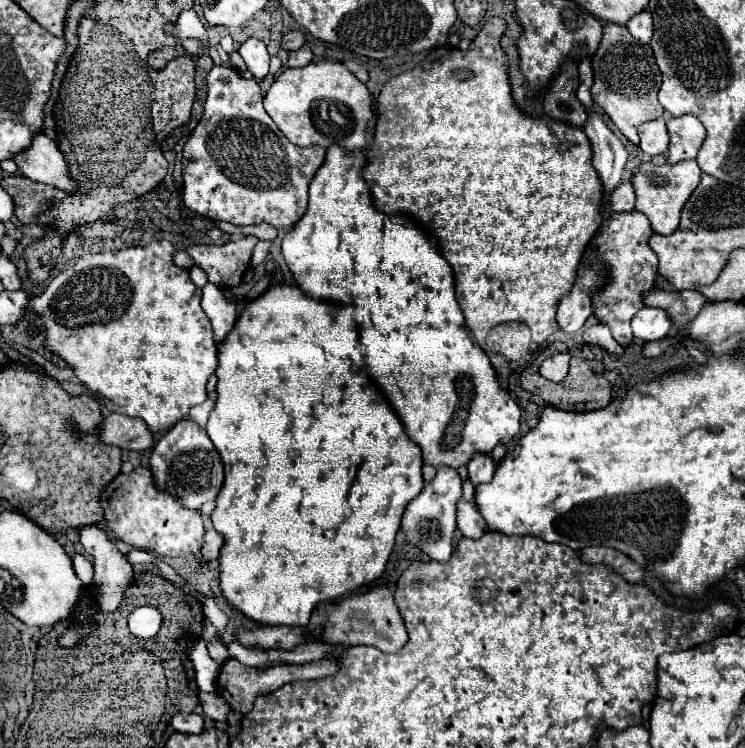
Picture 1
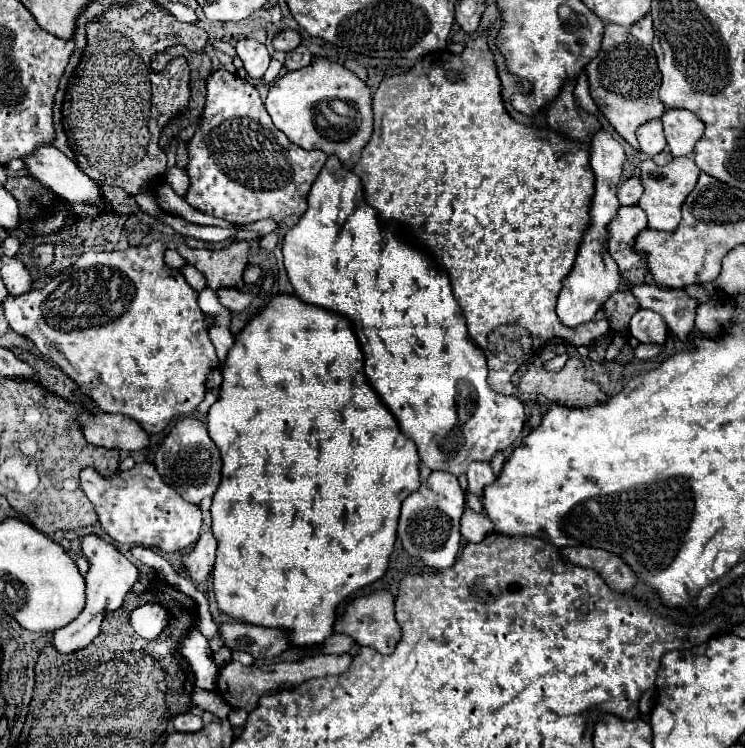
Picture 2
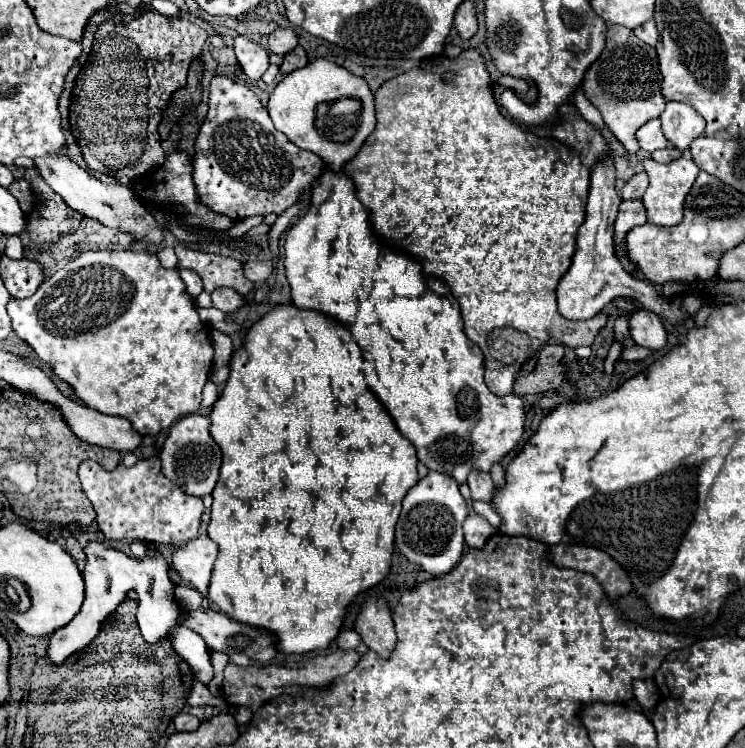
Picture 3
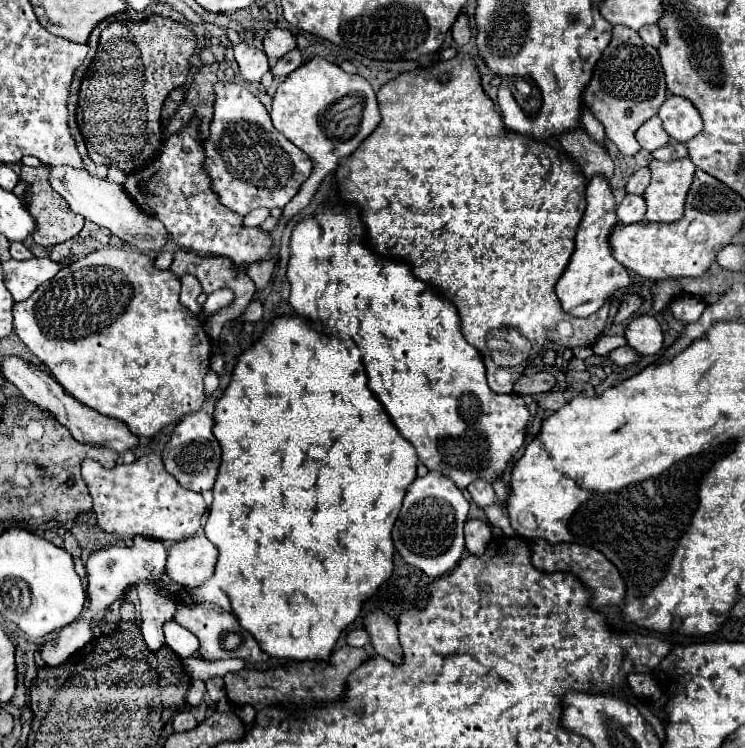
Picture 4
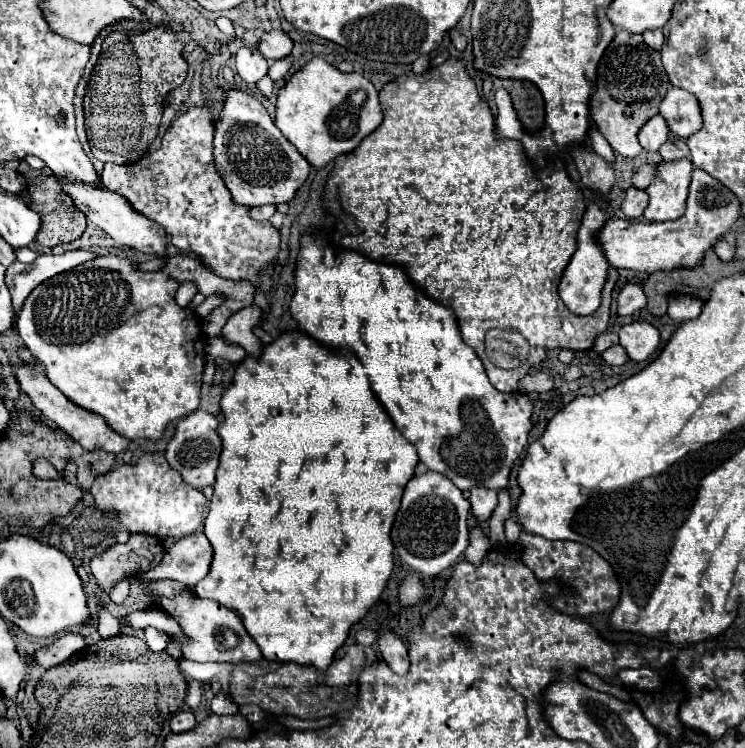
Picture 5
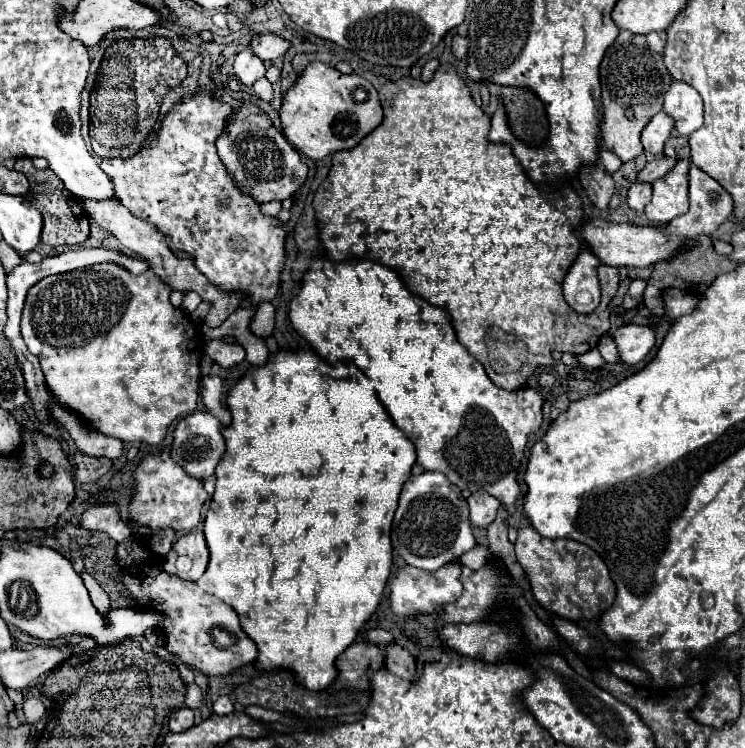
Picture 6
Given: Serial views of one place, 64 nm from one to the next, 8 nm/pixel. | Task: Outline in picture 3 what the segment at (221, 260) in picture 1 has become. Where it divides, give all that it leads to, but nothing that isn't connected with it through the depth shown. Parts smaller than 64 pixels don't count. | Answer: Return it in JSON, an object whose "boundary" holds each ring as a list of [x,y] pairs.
{"boundary":[[[188,246],[176,248],[176,254],[178,254],[176,268],[178,270],[190,268],[198,272],[206,292],[214,292],[216,288],[230,286],[240,296],[248,296],[248,292],[254,288],[254,284],[244,276],[244,264],[236,258],[198,252],[198,250],[190,250]]]}

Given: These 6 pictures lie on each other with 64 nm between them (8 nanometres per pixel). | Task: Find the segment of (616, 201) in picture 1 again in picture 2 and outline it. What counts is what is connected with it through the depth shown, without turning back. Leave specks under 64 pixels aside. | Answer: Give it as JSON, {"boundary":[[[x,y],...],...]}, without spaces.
{"boundary":[[[632,176],[620,186],[618,200],[620,200],[620,204],[636,204],[640,200],[642,192],[644,192],[644,186],[642,186],[640,176]]]}

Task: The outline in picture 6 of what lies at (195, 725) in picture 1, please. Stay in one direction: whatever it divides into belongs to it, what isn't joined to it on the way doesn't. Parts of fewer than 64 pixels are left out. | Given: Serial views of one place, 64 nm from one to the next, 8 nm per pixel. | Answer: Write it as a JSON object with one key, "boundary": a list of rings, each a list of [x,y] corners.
{"boundary":[[[178,708],[170,714],[168,724],[172,732],[184,732],[194,726],[194,712],[190,708]]]}

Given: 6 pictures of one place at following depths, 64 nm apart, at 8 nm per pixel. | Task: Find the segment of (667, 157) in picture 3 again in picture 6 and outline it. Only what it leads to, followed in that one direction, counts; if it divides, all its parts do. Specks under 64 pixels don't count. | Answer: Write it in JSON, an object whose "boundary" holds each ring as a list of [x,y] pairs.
{"boundary":[[[672,136],[672,138],[666,142],[664,154],[666,154],[666,156],[678,156],[680,160],[690,160],[688,138],[686,138],[686,136]]]}

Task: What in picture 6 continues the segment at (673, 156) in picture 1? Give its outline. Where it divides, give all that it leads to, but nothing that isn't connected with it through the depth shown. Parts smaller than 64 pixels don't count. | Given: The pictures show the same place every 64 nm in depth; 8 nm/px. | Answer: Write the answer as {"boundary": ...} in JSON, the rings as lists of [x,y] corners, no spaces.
{"boundary":[[[672,80],[670,90],[664,96],[664,112],[676,120],[676,132],[690,136],[696,128],[702,126],[704,102],[696,88],[680,80]]]}

